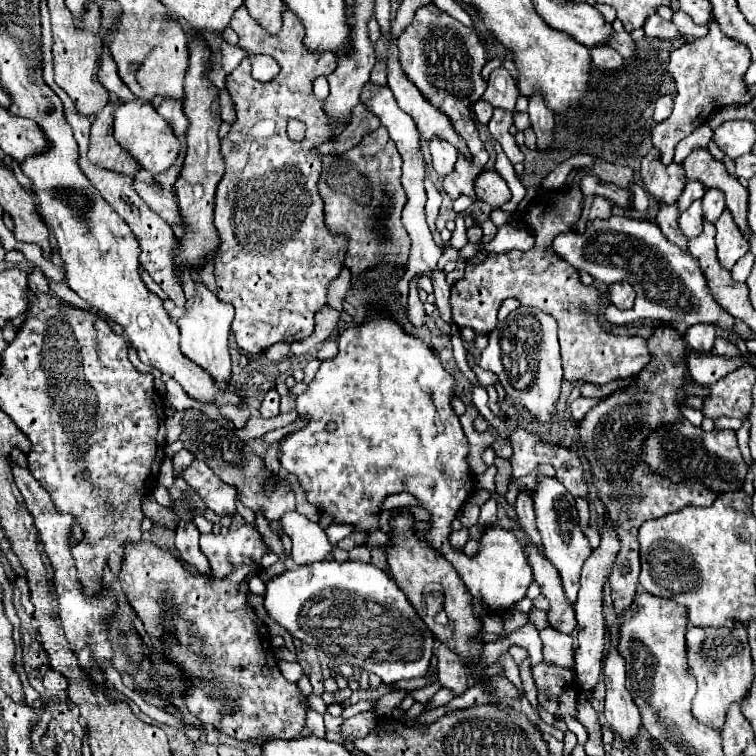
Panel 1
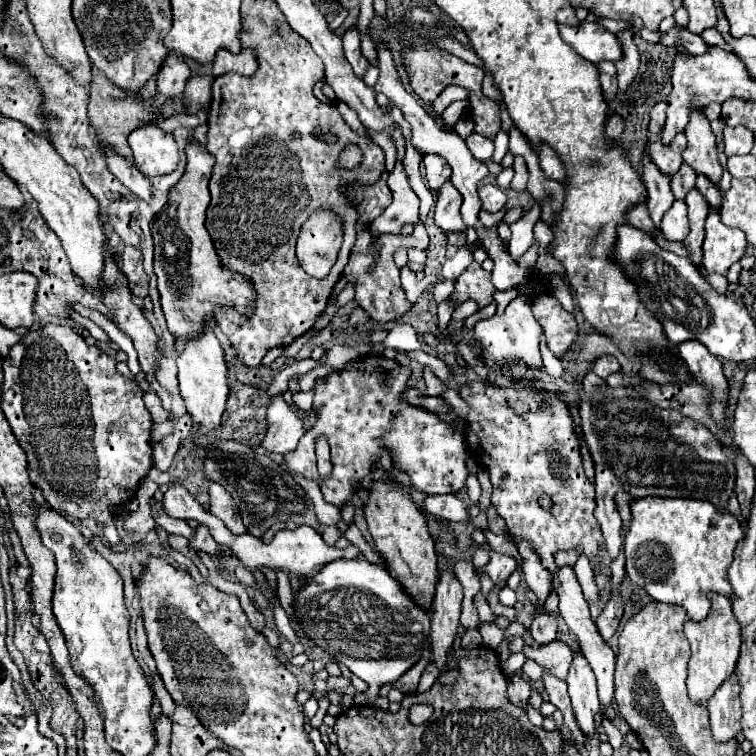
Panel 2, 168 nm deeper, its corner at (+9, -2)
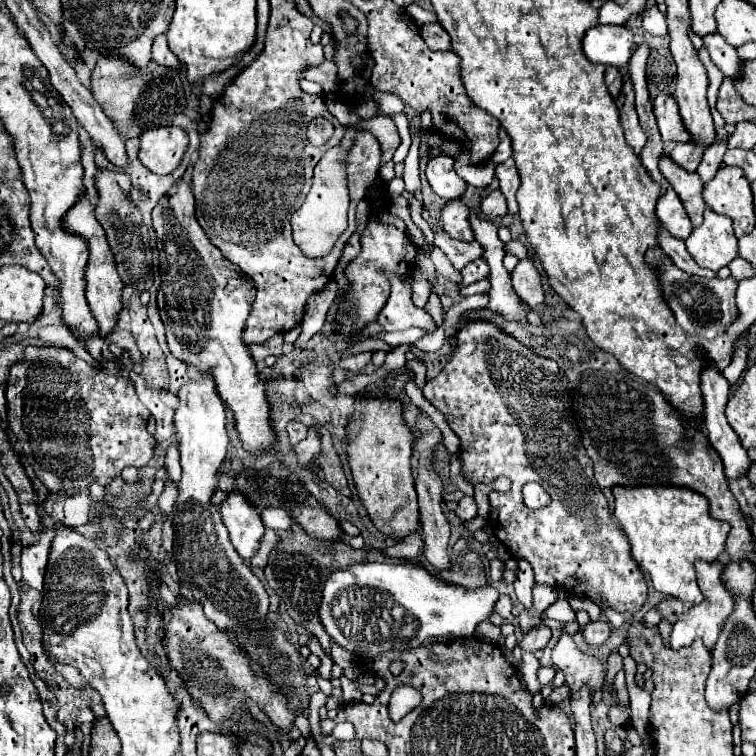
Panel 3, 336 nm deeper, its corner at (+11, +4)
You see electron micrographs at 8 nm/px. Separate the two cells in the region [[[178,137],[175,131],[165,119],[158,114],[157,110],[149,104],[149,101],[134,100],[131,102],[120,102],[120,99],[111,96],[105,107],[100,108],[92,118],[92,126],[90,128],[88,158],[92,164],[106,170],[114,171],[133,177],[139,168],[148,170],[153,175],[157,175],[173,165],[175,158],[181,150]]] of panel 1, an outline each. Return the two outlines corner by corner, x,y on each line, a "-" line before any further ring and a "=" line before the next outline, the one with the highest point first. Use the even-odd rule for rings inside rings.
111,96
105,107
100,108
92,118
88,158
92,164
106,170
133,177
139,170
139,163
130,156
114,135
114,108
120,99
=
137,99
126,104
117,103
113,117
115,139
135,158
140,168
157,175
173,165
181,150
180,141
170,124
158,114
149,101

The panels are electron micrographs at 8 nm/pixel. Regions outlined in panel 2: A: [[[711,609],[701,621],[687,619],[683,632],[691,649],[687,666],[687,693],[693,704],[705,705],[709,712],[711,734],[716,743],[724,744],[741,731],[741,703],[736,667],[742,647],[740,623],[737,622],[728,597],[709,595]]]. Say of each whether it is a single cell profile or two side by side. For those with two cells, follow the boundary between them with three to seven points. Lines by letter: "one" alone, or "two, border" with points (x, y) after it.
A: two, border (734, 673), (717, 688), (706, 706)

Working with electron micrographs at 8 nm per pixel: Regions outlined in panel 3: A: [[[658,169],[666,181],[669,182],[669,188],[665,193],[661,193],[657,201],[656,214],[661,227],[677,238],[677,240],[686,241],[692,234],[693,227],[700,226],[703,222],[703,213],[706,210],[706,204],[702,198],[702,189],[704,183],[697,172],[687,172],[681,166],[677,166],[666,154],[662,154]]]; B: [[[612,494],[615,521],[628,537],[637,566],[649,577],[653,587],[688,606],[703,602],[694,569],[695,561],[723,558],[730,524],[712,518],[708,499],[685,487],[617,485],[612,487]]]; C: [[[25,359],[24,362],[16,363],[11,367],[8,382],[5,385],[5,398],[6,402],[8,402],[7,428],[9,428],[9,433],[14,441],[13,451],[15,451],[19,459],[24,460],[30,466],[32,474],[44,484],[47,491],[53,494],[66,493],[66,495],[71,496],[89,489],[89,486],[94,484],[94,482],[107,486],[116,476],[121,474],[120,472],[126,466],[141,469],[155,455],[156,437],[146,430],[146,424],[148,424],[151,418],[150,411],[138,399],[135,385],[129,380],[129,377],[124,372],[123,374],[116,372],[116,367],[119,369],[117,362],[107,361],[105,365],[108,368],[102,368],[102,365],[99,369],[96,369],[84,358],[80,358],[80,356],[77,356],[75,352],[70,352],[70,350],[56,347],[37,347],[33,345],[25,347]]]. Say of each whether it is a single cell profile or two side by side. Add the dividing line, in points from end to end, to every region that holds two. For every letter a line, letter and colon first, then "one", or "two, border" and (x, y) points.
A: two, border (669, 187), (675, 192), (681, 202), (692, 227)
B: one
C: one

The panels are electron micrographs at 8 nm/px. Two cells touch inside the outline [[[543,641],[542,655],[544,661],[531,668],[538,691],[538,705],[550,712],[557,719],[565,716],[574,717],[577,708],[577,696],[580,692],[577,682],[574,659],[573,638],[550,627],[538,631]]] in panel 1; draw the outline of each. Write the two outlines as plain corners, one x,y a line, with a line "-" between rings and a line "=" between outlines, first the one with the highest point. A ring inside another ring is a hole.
550,627
538,631
543,641
542,655
546,664
564,669
575,668
573,638
=
545,661
531,668
535,685
538,691
538,705
546,712
550,712
557,719
565,716
574,717
577,708
577,696
580,692
579,682
577,682
574,669
564,669
560,666
548,665

